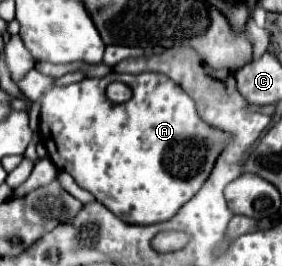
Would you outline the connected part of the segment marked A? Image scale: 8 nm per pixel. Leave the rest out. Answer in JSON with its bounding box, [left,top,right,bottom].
[19,70,233,224]

